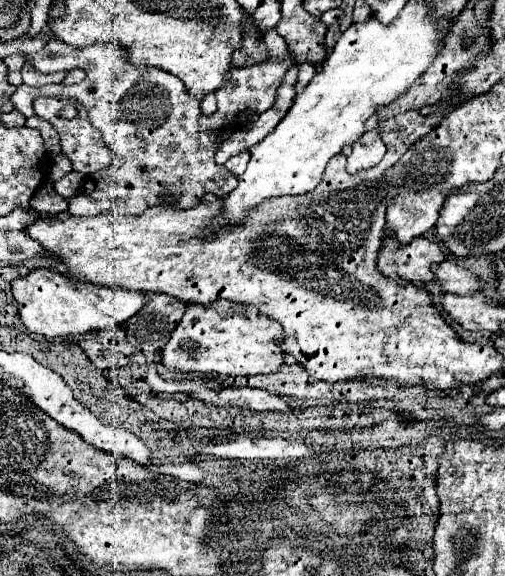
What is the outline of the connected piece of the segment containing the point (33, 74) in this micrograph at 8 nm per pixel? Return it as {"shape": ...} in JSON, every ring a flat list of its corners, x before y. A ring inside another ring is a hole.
{"shape":[[30,62,24,64,22,68,22,80,28,86,44,86,50,82,62,82,62,78,66,76,66,72,54,72,54,74,38,74,38,70,34,70,34,66,30,66]]}

